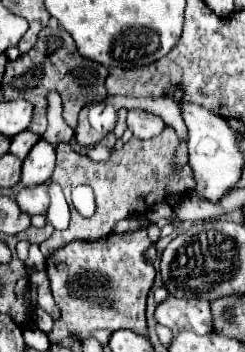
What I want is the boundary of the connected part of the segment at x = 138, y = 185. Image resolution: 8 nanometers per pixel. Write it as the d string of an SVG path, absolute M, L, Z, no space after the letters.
M166 126L162 134L150 140L138 140L130 138L120 150L112 148L110 158L106 162L92 162L88 156L78 154L70 142L60 142L56 146L58 162L54 170L54 182L62 188L66 200L70 202L70 190L78 184L90 184L94 188L96 196L96 214L92 218L82 218L76 208L70 204L72 220L70 226L62 232L54 232L46 242L40 244L40 250L44 258L48 258L54 250L66 246L72 240L98 240L106 238L110 234L110 228L116 220L146 214L156 202L166 200L170 194L190 192L194 188L194 180L190 178L190 168L182 168L180 172L172 172L170 162L174 156L174 150L178 146L178 136L174 128Z

